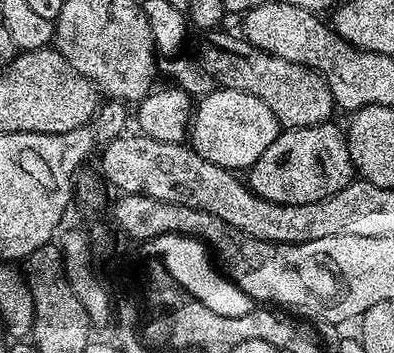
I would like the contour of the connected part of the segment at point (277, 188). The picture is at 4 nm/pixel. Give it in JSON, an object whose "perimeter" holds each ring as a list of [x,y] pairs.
{"perimeter":[[[328,123],[300,129],[283,129],[277,135],[277,139],[273,139],[273,143],[265,147],[261,159],[254,161],[251,168],[246,170],[245,184],[252,193],[269,203],[304,205],[305,203],[317,203],[321,199],[329,199],[329,195],[337,195],[337,191],[351,184],[356,177],[355,164],[352,163],[349,155],[346,132],[340,126],[338,129],[335,123]]]}

